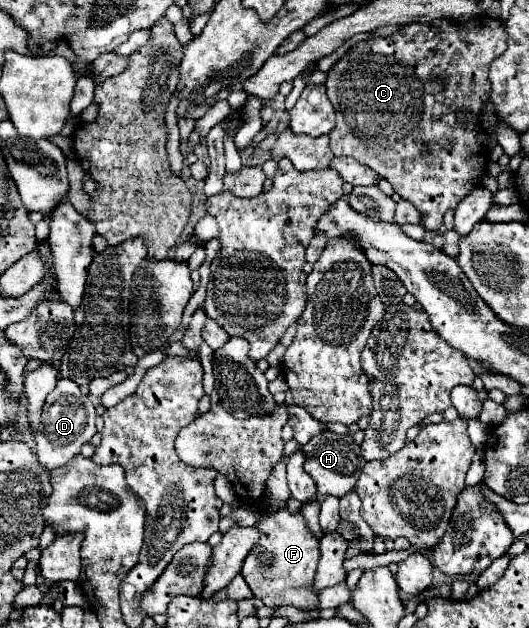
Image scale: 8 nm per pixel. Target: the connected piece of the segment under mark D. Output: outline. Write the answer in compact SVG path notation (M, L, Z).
M59 379L57 387L47 395L47 401L43 405L43 415L41 415L41 425L35 433L37 441L37 457L41 465L47 469L57 469L63 467L67 461L71 461L83 443L89 443L91 437L97 433L95 429L95 407L89 401L87 395L81 393L79 385L75 385L69 379Z

